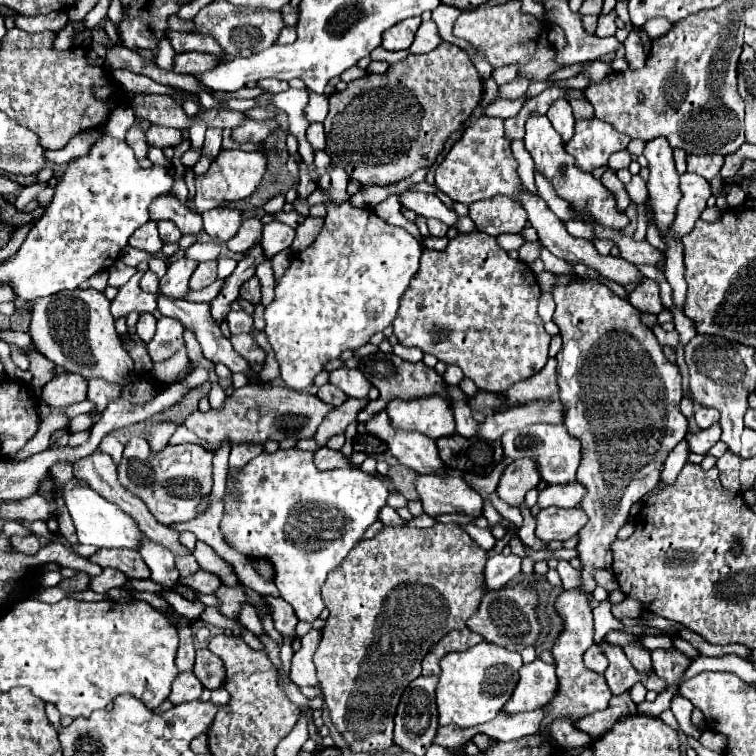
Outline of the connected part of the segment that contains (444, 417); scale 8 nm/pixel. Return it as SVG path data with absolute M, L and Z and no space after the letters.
M428 395L410 401L394 399L386 407L386 413L398 429L418 431L430 439L454 435L452 407L440 395Z

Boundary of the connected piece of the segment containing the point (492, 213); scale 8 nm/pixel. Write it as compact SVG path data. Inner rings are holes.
M506 195L468 205L468 217L474 221L478 231L486 231L486 235L492 237L520 233L526 225L526 211L522 211L522 207L512 199L506 199Z

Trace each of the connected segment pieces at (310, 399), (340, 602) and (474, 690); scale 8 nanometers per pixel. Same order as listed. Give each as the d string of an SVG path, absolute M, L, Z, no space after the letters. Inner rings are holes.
M244 385L232 393L232 397L226 399L224 409L208 413L196 411L186 419L186 427L194 431L198 437L206 439L212 449L218 449L218 445L224 441L224 437L230 439L230 443L264 443L268 439L282 441L286 437L312 437L322 423L322 419L328 415L330 405L322 403L316 395L310 395L306 391L294 391L288 387L276 387L276 385ZM248 411L258 411L260 419L256 423L248 421Z
M436 523L428 529L396 525L382 527L376 537L360 541L346 559L328 573L322 599L330 611L322 629L322 641L314 655L318 681L328 703L330 719L348 743L350 751L374 753L394 745L392 727L396 705L410 681L420 677L420 661L428 649L452 629L464 629L482 599L482 571L486 551L456 523Z
M478 643L466 651L448 653L440 659L440 681L436 687L436 705L440 725L458 725L462 729L474 727L494 719L510 699L516 683L518 669L522 667L520 653L506 651L492 643Z

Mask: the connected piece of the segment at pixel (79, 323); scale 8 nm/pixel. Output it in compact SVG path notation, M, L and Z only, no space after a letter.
M74 289L60 291L58 295L50 295L46 299L36 299L32 307L30 337L44 357L66 367L70 373L82 371L78 375L84 375L86 379L100 377L118 385L130 383L132 359L114 329L110 301L100 291Z

